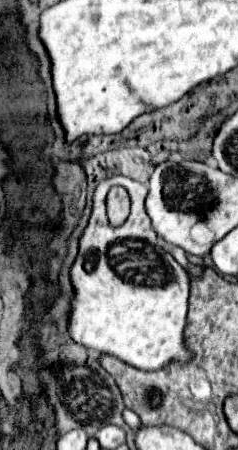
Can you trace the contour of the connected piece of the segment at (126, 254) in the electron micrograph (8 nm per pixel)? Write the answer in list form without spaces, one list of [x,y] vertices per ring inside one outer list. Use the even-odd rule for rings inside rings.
[[[111,176],[97,184],[93,192],[91,216],[79,238],[79,252],[75,264],[69,270],[73,296],[71,296],[71,318],[67,332],[77,344],[83,344],[93,352],[111,354],[139,370],[159,370],[167,366],[167,362],[171,360],[181,362],[189,360],[189,352],[183,346],[183,330],[187,322],[187,304],[189,304],[189,278],[183,266],[179,266],[157,240],[157,234],[151,228],[151,220],[145,212],[145,196],[147,186],[127,176]],[[111,186],[123,186],[131,198],[131,214],[119,228],[109,226],[105,214],[105,196]]]

